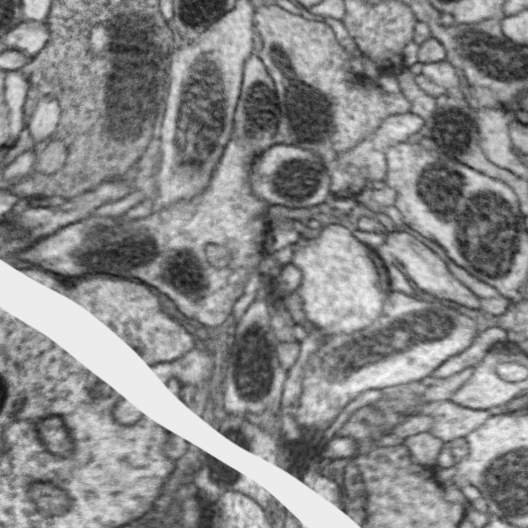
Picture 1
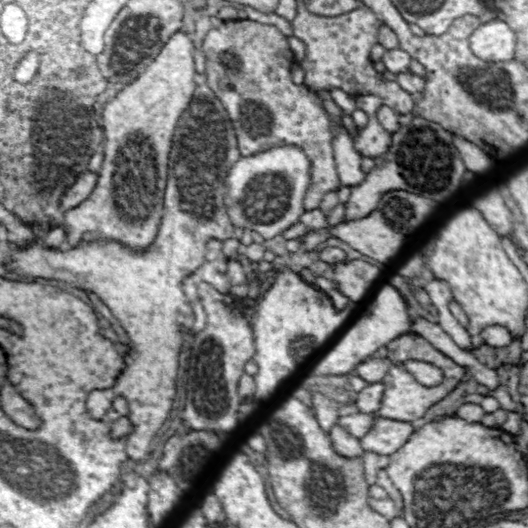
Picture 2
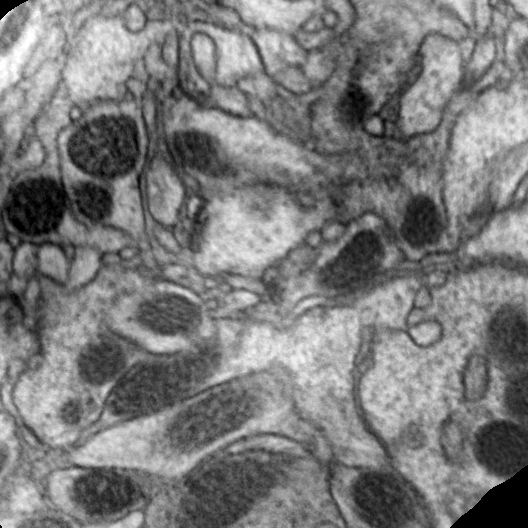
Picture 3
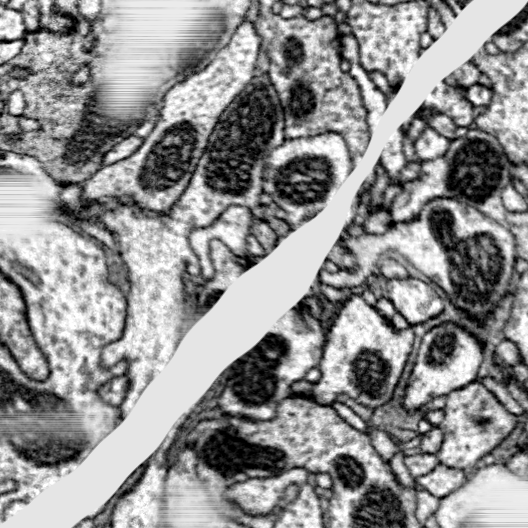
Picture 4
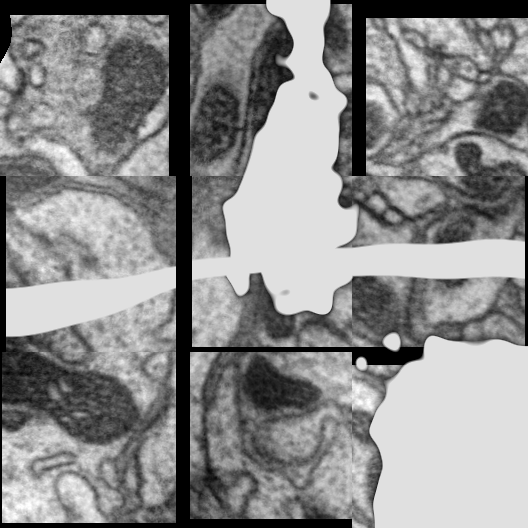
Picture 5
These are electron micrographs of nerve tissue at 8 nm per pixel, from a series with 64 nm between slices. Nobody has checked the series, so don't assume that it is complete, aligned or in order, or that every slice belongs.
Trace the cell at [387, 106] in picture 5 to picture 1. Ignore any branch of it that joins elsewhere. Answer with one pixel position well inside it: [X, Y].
[290, 176]

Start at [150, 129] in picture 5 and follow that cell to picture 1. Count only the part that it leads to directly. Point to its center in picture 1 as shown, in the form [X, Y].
[18, 232]

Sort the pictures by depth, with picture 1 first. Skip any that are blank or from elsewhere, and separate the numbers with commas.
1, 3, 2, 4, 5

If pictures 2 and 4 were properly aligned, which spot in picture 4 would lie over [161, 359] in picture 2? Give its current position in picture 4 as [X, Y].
[165, 308]

